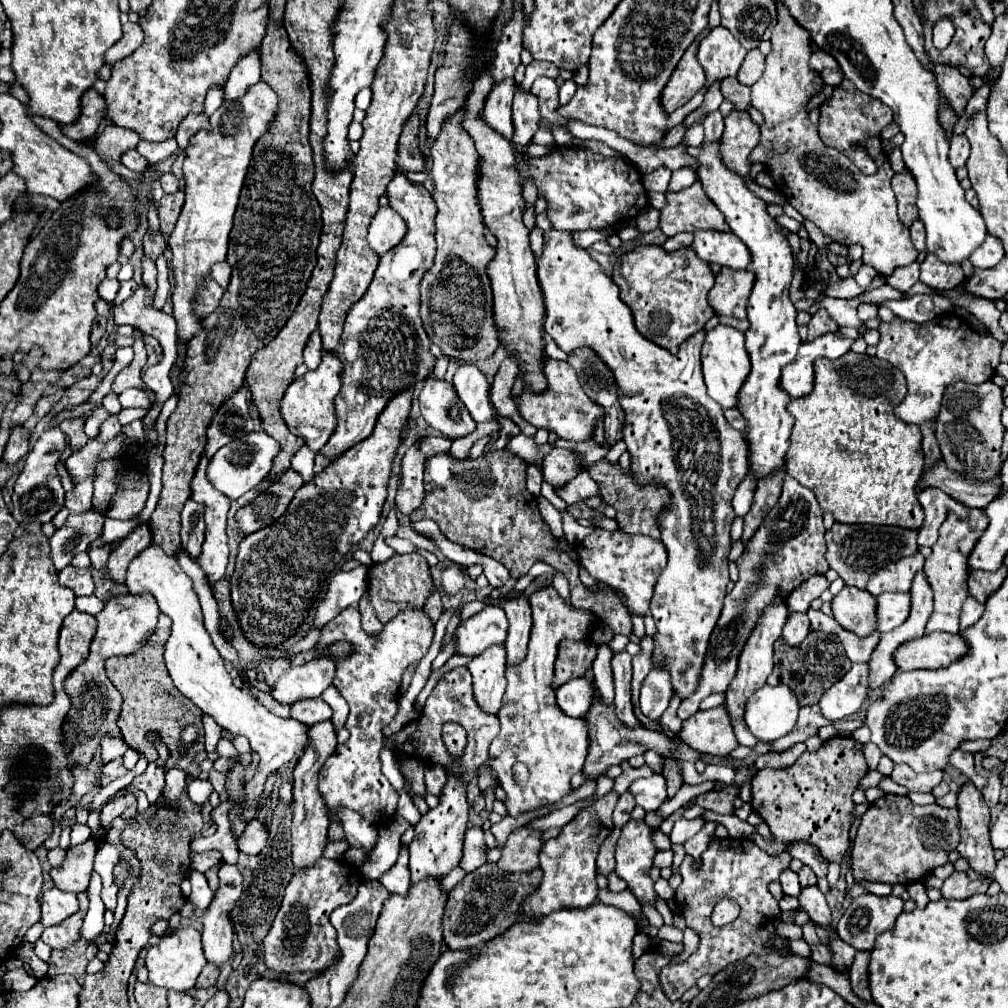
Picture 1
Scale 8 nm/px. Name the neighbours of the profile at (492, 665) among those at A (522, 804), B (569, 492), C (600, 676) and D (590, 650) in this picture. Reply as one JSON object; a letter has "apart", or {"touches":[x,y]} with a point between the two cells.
{"A":{"touches":[504,690]},"B":"apart","C":"apart","D":"apart"}

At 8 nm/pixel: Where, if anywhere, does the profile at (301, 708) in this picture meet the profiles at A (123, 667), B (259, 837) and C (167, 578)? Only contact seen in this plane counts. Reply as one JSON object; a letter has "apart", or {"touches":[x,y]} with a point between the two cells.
{"A":"apart","B":"apart","C":{"touches":[300,721]}}

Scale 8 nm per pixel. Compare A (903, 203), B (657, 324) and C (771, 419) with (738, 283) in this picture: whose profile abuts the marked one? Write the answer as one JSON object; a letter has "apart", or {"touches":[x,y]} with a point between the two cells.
{"A":"apart","B":{"touches":[708,294]},"C":{"touches":[749,291]}}

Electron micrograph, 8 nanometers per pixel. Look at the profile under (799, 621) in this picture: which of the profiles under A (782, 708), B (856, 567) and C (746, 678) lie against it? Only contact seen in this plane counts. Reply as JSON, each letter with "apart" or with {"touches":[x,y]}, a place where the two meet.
{"A":"apart","B":"apart","C":{"touches":[784,624]}}

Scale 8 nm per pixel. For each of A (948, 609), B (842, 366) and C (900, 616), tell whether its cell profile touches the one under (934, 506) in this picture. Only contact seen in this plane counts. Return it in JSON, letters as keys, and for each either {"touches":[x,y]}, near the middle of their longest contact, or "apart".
{"A":{"touches":[945,519]},"B":{"touches":[923,511]},"C":"apart"}

